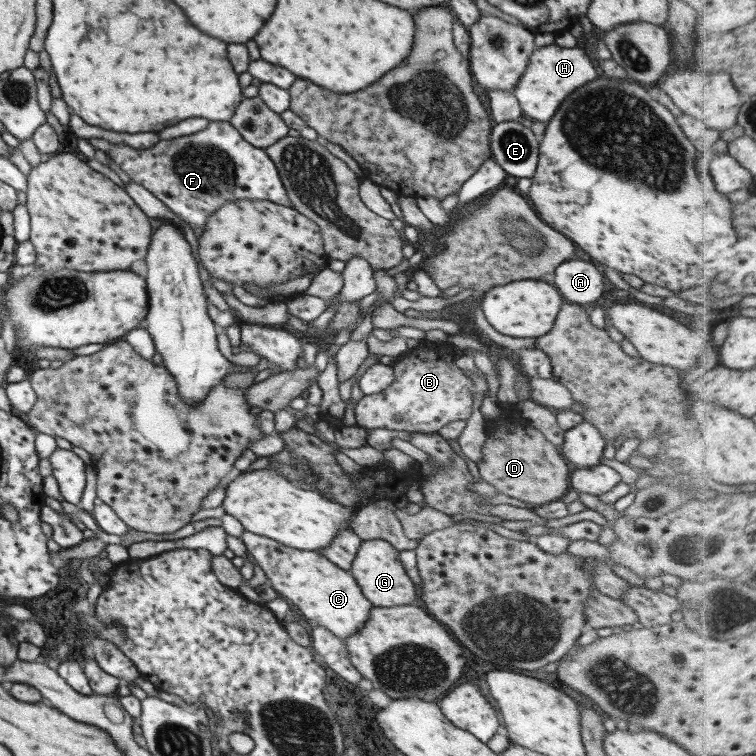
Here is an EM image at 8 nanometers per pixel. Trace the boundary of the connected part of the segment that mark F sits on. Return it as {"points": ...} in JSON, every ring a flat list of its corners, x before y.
{"points":[[208,121,208,125,199,132,194,132,193,134,187,135,187,136,179,136,179,138,175,138,173,140,161,140,161,142,156,142,155,146,146,148,146,149,135,149,131,148,130,146,115,146,115,144,107,144,106,140,101,140,101,138,89,138,89,143,93,148,98,148,99,150,102,150,107,156,109,156,109,159,111,159,119,168,120,175,123,176,125,180,136,182,137,184,140,184,145,188,145,190,148,190,157,200,165,200,165,206,175,214,175,216,178,216,181,218,181,220,184,220,191,228,194,226,198,226,202,229,202,226,204,225,205,219,211,214,214,213,215,210,217,210,218,206,221,206,222,204,237,200,237,199,247,199,247,200,268,200,269,202,280,204,286,207,291,207,289,200,287,200,287,195,285,192,285,189,283,188,282,181,279,178,277,169,275,168,275,165,271,162,271,159,268,158,266,155,266,152,262,148,255,148,254,146,251,146,248,142,245,142,243,138,241,138,241,135,229,124,229,121,221,122,221,121,215,121,211,122]]}

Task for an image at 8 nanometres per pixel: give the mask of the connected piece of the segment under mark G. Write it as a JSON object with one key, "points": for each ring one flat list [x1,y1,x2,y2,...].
{"points":[[381,539,362,540,350,564,350,575,361,589,363,596,376,607,397,607,418,604,415,599,415,586,405,575,399,563,398,550]]}

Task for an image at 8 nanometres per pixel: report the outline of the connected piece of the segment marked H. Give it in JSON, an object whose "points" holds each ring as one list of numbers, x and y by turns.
{"points":[[542,46,534,48,534,51,528,56,526,69,518,78,512,90,516,98,523,117,529,117,532,121,547,123,551,116,554,115,557,106,561,100,573,92,579,86,593,80,595,76,600,75,597,69,595,72,594,64,585,56,581,46,572,48,561,48,561,46]]}

